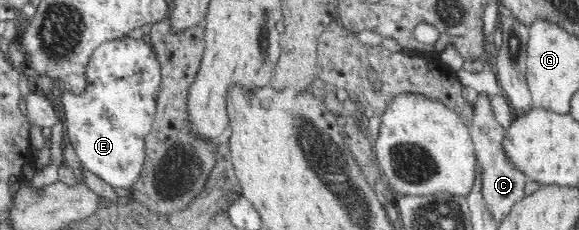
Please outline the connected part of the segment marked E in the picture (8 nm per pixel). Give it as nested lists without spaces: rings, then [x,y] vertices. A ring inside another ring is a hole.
[[[132,37],[109,40],[95,48],[85,75],[86,86],[81,94],[61,92],[69,140],[84,168],[113,188],[131,190],[141,175],[146,158],[145,139],[155,120],[156,100],[162,78],[159,59],[148,40]]]

